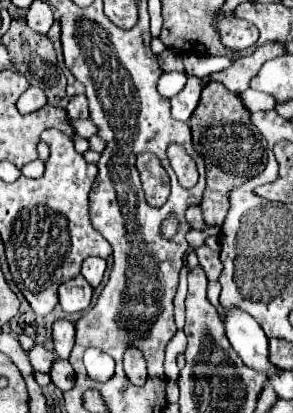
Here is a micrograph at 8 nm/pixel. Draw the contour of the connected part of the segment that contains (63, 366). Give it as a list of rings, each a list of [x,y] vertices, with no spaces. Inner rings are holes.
[[[54,360],[52,364],[52,370],[50,370],[50,378],[52,382],[60,388],[60,390],[70,390],[74,388],[74,382],[76,382],[76,376],[74,376],[74,368],[68,364],[68,360]]]

